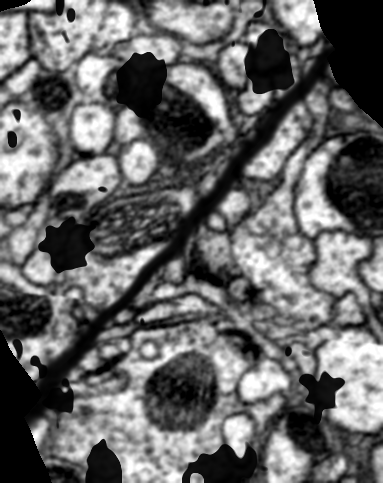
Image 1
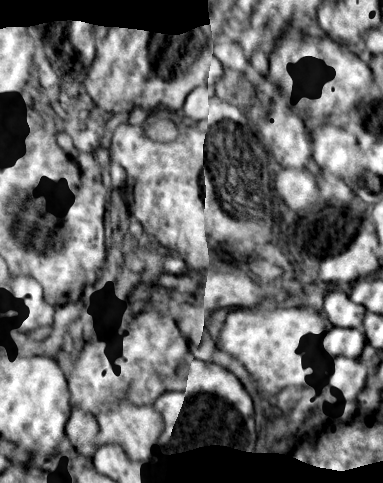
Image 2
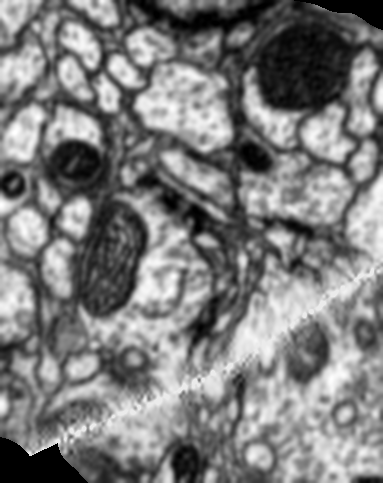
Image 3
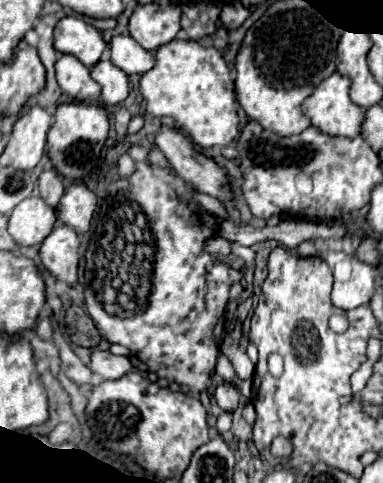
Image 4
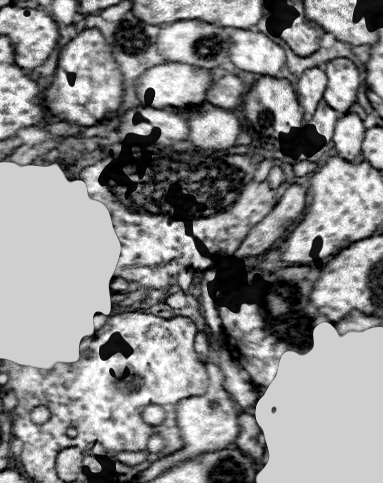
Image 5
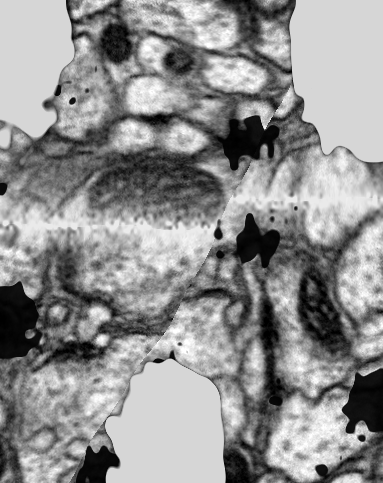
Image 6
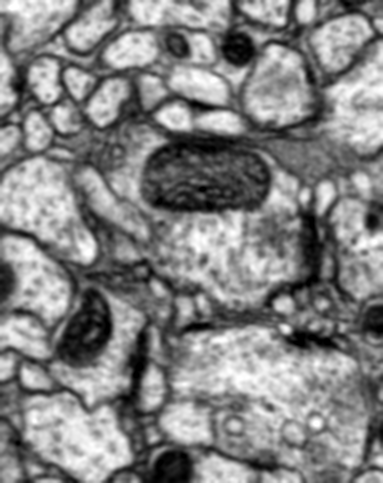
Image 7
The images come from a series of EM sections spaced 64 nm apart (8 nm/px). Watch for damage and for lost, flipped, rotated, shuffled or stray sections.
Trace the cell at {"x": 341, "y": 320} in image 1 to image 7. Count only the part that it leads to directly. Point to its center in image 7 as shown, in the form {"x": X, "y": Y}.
{"x": 31, "y": 376}

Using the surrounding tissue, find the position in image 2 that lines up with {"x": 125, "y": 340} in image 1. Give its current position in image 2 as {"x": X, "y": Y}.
{"x": 96, "y": 174}

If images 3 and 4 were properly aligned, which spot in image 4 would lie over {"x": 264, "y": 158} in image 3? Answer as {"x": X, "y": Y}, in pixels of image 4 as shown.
{"x": 269, "y": 147}

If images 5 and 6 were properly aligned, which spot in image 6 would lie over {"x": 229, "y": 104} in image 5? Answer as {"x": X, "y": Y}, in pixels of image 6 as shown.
{"x": 197, "y": 119}

